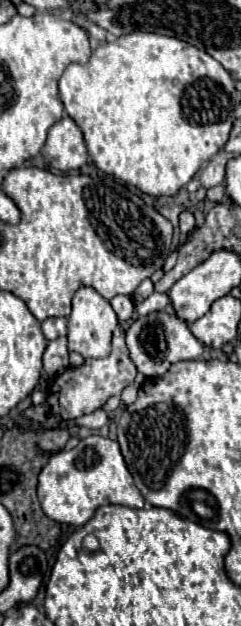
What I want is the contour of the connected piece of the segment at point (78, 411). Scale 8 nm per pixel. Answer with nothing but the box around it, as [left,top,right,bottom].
[49,326,137,419]

